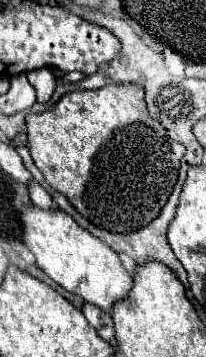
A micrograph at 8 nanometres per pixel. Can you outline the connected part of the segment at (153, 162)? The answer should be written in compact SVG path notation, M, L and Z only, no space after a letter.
M134 83L106 85L96 91L66 93L52 109L46 109L44 113L28 113L26 125L32 161L42 171L46 183L60 191L84 219L100 225L106 231L117 233L136 231L146 227L150 219L158 217L178 181L180 159L186 151L182 143L170 139L164 127L148 115L144 89Z

